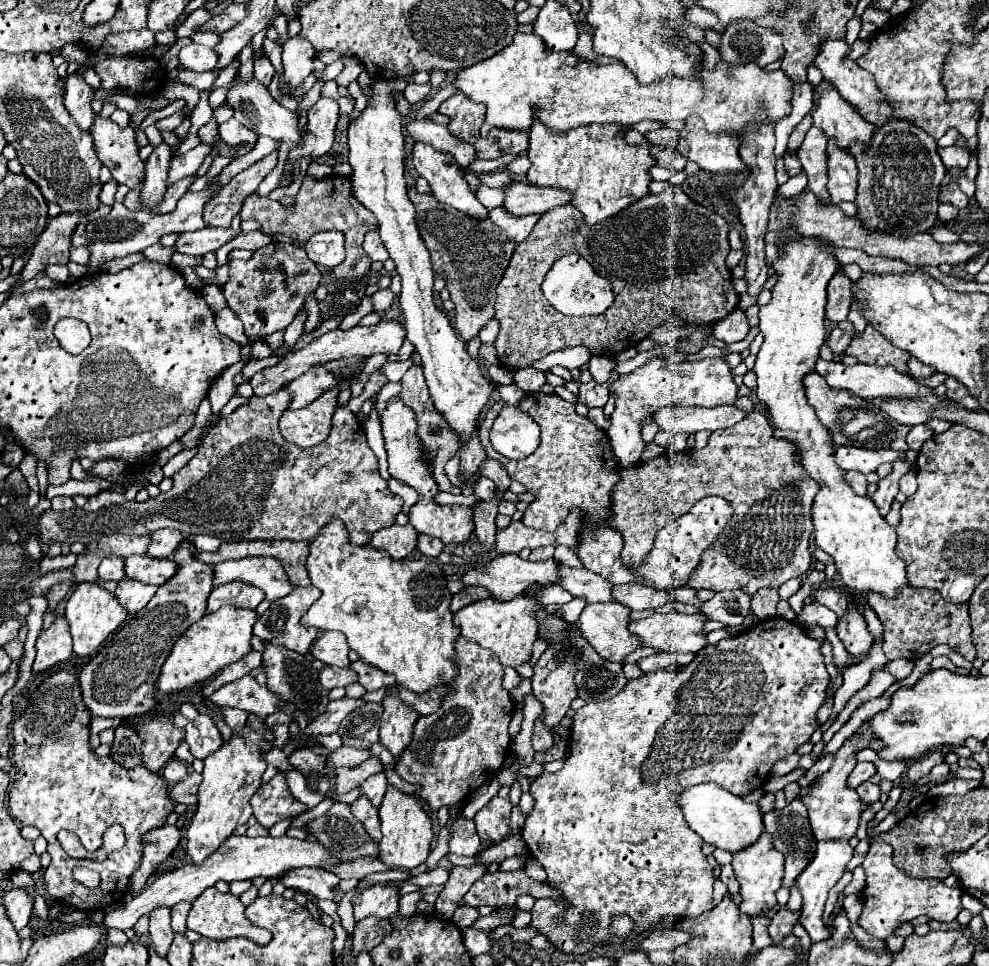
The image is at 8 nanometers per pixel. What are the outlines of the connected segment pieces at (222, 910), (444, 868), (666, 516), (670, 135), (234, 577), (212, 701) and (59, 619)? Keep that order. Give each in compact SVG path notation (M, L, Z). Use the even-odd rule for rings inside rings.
M211 888L209 892L203 892L193 904L191 904L191 910L189 910L189 916L187 916L187 928L201 934L201 936L207 936L207 938L213 938L213 940L225 940L225 938L233 938L233 936L245 936L249 940L253 940L255 944L264 946L271 940L271 932L266 929L259 928L255 924L251 924L247 918L245 918L245 906L241 904L241 900L233 894L223 894L219 892L217 888Z
M444 856L434 870L424 872L415 877L409 877L405 882L411 882L419 887L427 887L431 885L444 885L449 878L449 874L453 865L449 862L448 858Z
M753 410L751 416L741 420L741 424L713 432L709 444L701 450L667 450L649 462L639 462L633 468L621 470L621 478L611 492L609 526L621 532L623 536L621 562L627 568L635 568L645 560L645 556L653 548L655 536L661 528L675 522L701 498L721 496L733 506L733 516L727 522L727 530L723 530L717 536L717 542L713 542L703 554L701 588L715 592L739 588L753 596L759 588L779 588L791 578L805 576L811 568L813 558L809 554L809 534L813 530L811 504L815 494L817 484L813 484L813 480L809 480L809 476L805 476L801 468L797 468L797 460L793 460L793 448L789 448L785 440L773 440L767 416L763 412Z
M661 128L661 130L653 130L647 134L647 140L657 144L657 146L665 146L665 148L671 148L675 150L677 146L677 138L679 134L673 130L673 128Z
M271 556L213 564L213 586L227 582L245 582L257 586L267 594L269 602L283 598L293 590L289 580L285 580L285 572L281 572L281 564L277 564L277 560L273 560Z
M247 674L233 684L225 684L225 688L219 688L211 698L203 702L207 706L241 708L245 712L257 714L259 718L265 718L277 710L281 700L277 700L277 696L273 696L265 684L257 684L253 674Z
M57 614L53 624L41 630L37 638L37 658L33 662L33 672L41 674L51 666L67 660L69 656L71 656L69 624L63 614Z

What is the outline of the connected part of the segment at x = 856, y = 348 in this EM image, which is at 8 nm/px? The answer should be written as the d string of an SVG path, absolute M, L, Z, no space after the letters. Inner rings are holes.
M841 322L839 326L843 332L853 332L853 342L847 348L847 354L855 356L863 364L893 366L897 372L909 374L907 362L911 356L907 352L901 352L899 348L893 348L893 344L885 336L881 336L871 324L867 324L863 334L857 334L851 322Z

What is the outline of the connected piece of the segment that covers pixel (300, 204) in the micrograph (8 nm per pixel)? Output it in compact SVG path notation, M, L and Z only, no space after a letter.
M305 176L303 186L297 194L297 202L291 208L285 208L281 202L269 200L269 198L261 198L261 196L247 196L247 200L243 202L241 208L241 218L255 218L263 232L267 234L287 234L295 240L307 240L309 236L323 232L323 230L341 230L345 234L345 250L347 256L345 260L333 270L335 278L339 284L347 284L347 282L355 282L361 280L363 276L369 274L371 268L371 258L363 252L363 236L367 230L375 230L377 228L377 220L375 216L361 204L355 200L355 196L351 194L351 184L349 178L345 176L329 176L323 180L315 180Z

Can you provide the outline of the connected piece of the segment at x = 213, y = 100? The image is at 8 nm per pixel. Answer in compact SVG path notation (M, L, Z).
M233 79L229 84L226 86L220 87L216 90L214 90L209 95L209 105L212 107L212 109L216 109L220 107L226 100L227 90L231 88L235 84L235 79Z

